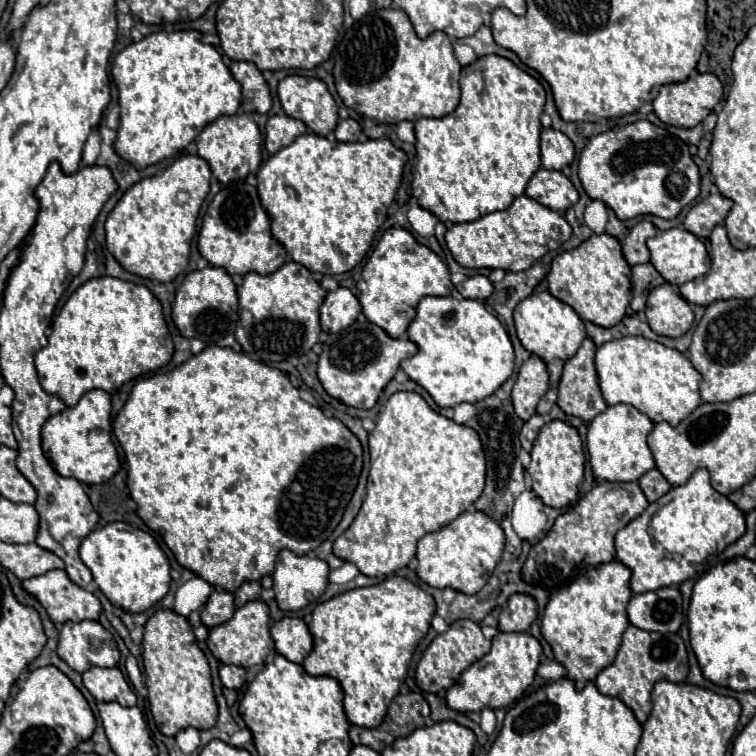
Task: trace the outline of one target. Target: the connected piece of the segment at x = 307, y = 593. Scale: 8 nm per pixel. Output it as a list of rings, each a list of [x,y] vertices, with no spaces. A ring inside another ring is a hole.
[[[284,549],[274,569],[274,593],[282,611],[298,611],[316,601],[328,585],[328,563]]]

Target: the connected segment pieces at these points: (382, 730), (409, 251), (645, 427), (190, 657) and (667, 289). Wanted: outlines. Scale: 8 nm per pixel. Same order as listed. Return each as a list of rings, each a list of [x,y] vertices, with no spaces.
[[[420,693],[396,695],[388,707],[384,721],[374,727],[350,727],[350,739],[354,745],[366,745],[374,751],[382,751],[386,745],[392,745],[396,739],[410,735],[418,727],[426,727],[430,723],[430,707],[428,701]]]
[[[390,227],[374,247],[358,281],[358,301],[368,321],[382,327],[390,337],[404,337],[416,317],[416,305],[426,295],[448,295],[454,289],[450,271],[442,259],[418,243],[404,227]]]
[[[626,403],[610,405],[604,413],[596,415],[588,425],[586,437],[594,477],[602,481],[638,481],[646,471],[650,471],[654,467],[654,457],[646,443],[646,437],[652,427],[654,423],[650,417]]]
[[[158,609],[146,621],[142,647],[148,701],[156,727],[164,735],[172,737],[186,727],[196,727],[200,731],[214,727],[218,719],[218,705],[212,689],[210,665],[206,655],[196,643],[188,619],[174,613],[172,609]]]
[[[664,283],[650,291],[646,317],[648,325],[658,335],[666,337],[682,337],[694,323],[690,303],[670,283]]]

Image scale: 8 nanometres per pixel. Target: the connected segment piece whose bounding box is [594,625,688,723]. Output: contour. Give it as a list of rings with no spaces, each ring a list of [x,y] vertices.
[[[630,625],[624,631],[622,645],[618,649],[618,657],[612,665],[602,669],[596,677],[596,687],[600,693],[618,697],[624,701],[636,715],[640,723],[648,719],[648,713],[652,709],[651,692],[656,681],[672,681],[672,683],[682,683],[688,675],[688,653],[682,637],[678,633],[654,633],[654,631],[642,631],[634,625]]]

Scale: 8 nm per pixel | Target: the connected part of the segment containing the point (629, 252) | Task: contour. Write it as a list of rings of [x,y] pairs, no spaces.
[[[640,221],[632,227],[630,235],[626,237],[622,251],[628,261],[628,265],[638,265],[638,263],[648,263],[650,261],[650,251],[646,247],[646,239],[656,235],[658,229],[650,221]]]

